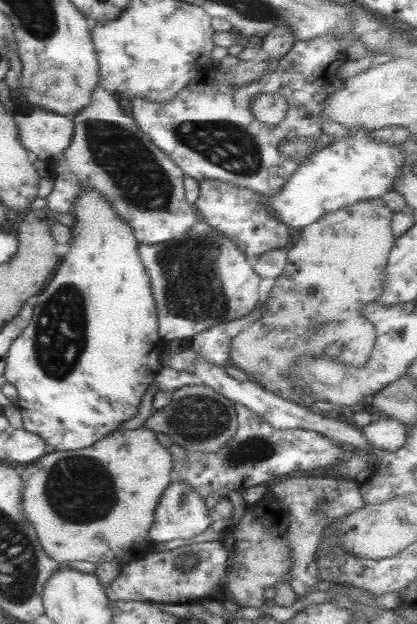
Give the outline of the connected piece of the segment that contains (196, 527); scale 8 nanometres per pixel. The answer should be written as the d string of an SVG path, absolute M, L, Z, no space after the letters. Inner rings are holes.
M177 479L170 482L162 491L161 497L158 498L156 508L154 508L154 518L152 518L152 524L148 528L148 537L152 539L154 544L176 540L176 538L188 540L202 534L210 523L210 514L204 505L204 500L194 489L190 489L190 485Z

